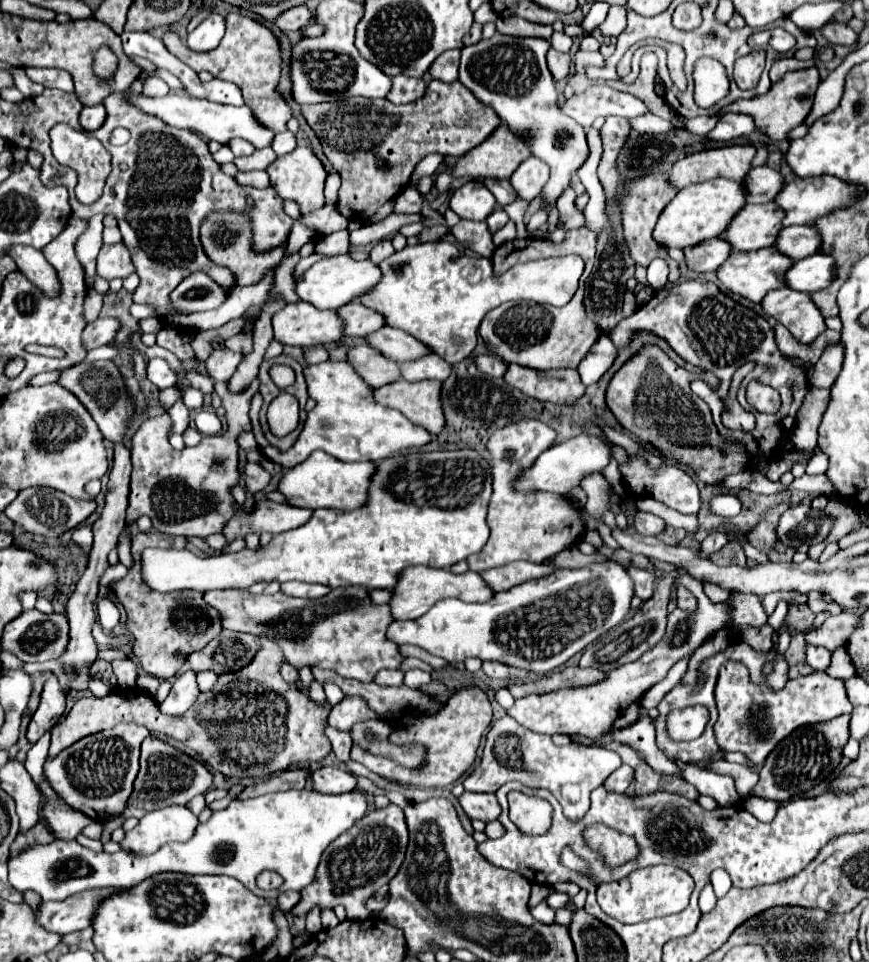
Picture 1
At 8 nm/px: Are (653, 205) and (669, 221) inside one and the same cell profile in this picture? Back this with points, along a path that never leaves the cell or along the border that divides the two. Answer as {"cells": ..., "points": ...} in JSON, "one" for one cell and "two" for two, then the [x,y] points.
{"cells":"two","points":[[668,248],[661,245],[653,237],[653,231],[663,209],[675,197],[678,190]]}

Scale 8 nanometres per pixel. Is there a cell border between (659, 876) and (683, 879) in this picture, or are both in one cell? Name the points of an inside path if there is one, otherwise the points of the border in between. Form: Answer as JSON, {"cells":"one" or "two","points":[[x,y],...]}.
{"cells":"one","points":[[684,884]]}

